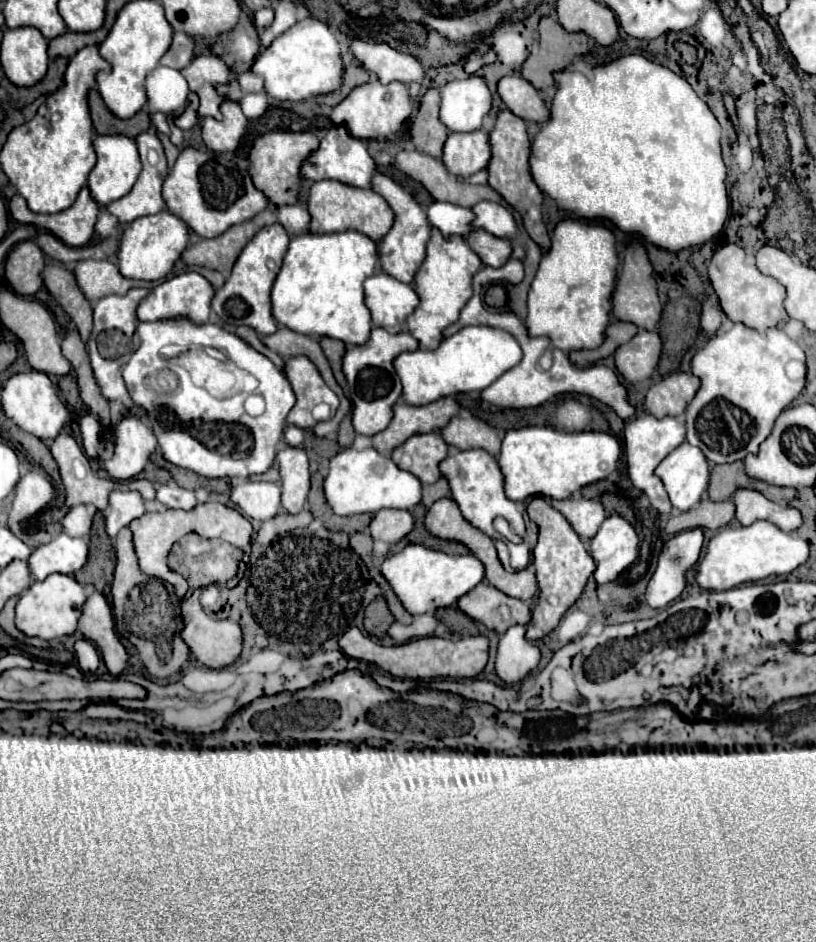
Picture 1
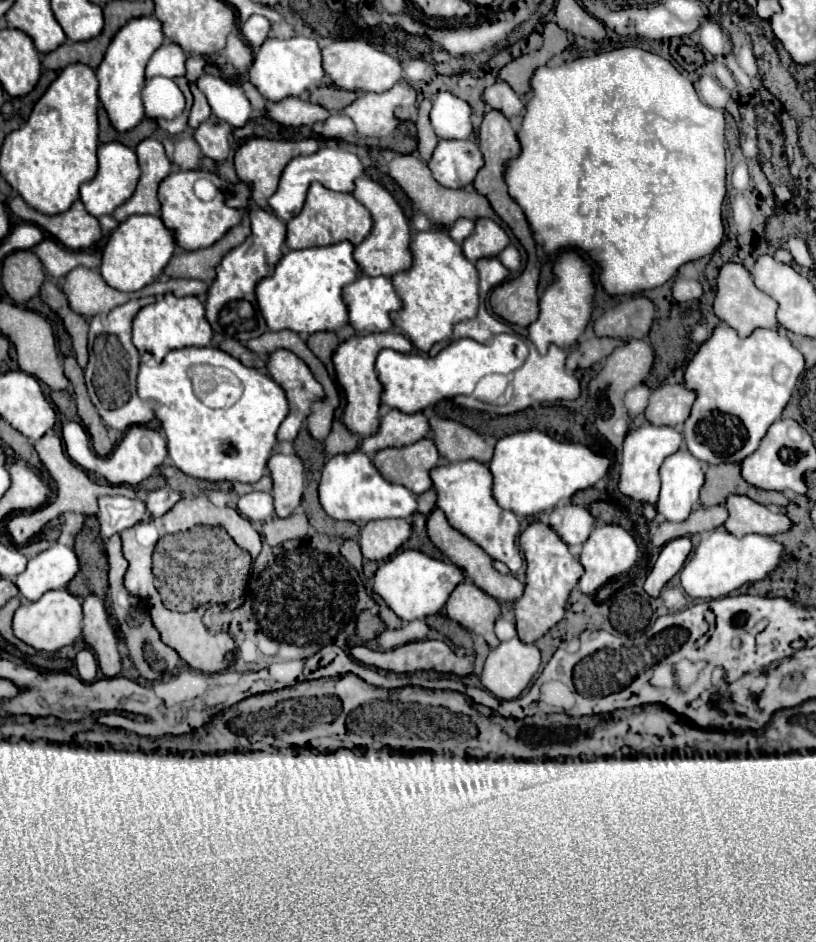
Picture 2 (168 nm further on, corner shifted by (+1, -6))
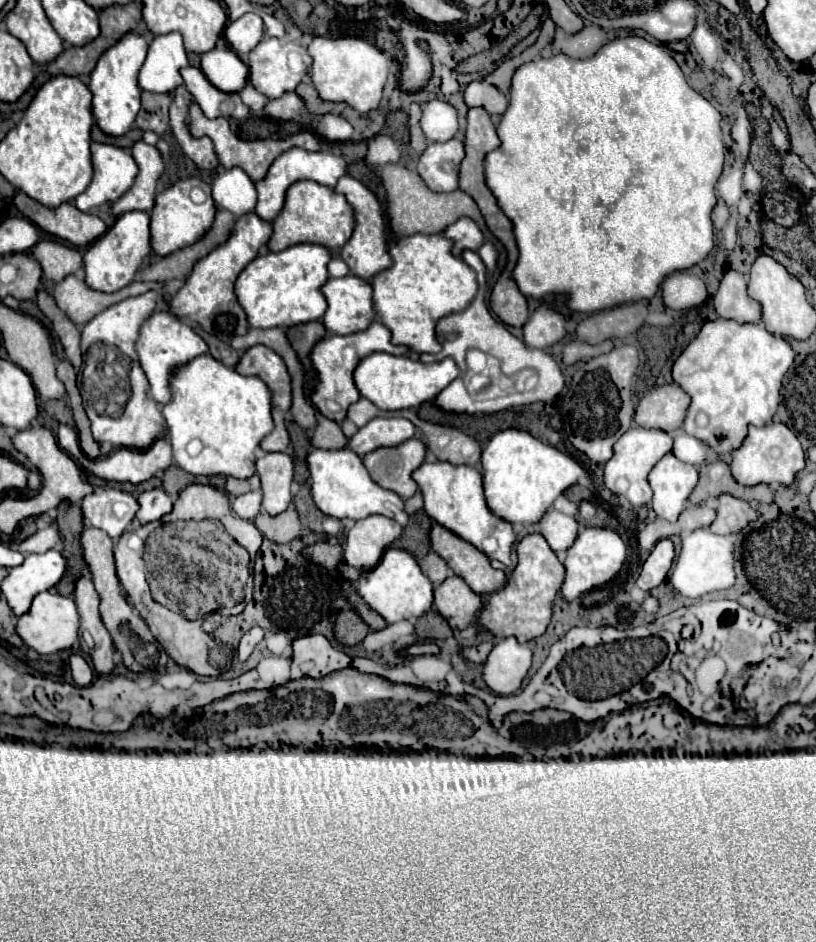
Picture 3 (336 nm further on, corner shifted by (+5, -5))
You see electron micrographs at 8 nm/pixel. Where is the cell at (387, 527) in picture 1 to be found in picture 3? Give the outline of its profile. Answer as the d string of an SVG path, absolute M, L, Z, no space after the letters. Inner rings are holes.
M370 515L366 519L356 521L356 525L346 535L346 563L360 569L374 567L386 547L392 545L400 535L402 525L384 515Z

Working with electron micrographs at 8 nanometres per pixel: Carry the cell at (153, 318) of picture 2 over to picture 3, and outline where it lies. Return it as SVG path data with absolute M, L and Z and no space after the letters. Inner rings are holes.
M154 311L140 327L140 335L136 341L136 351L140 357L140 365L148 377L150 383L150 395L154 401L158 401L160 405L164 405L170 399L170 389L168 389L168 381L170 381L170 371L174 367L180 367L184 363L188 363L190 359L208 353L208 345L204 343L204 339L186 323L182 323L174 313L170 311Z

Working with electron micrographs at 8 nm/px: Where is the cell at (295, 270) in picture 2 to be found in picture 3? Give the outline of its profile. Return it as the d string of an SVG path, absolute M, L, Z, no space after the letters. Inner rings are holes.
M302 243L284 251L270 251L258 255L236 281L236 297L248 315L250 327L294 327L324 317L328 303L322 293L322 285L328 281L330 249L324 245Z

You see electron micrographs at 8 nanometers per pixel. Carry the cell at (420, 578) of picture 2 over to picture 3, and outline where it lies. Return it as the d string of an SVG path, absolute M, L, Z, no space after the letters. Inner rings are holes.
M402 549L384 551L380 563L368 571L364 571L358 579L358 593L362 599L378 611L388 623L396 623L402 619L418 619L426 611L430 611L434 603L434 585L420 569L414 555Z

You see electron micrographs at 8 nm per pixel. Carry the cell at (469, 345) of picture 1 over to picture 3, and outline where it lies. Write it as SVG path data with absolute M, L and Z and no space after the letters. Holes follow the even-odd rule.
M372 353L358 363L354 371L354 381L360 395L370 399L376 407L384 411L398 411L398 409L420 407L424 401L436 399L438 393L460 375L462 371L458 369L452 357L434 363L422 363L422 361L412 361L408 357L396 357L390 353Z

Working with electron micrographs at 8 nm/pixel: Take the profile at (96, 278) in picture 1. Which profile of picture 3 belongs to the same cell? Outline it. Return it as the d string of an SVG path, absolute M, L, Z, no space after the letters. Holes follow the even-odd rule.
M68 275L64 277L56 289L54 289L54 299L58 303L58 307L72 319L72 323L76 325L84 325L88 323L88 319L96 317L100 311L108 309L114 303L120 303L128 297L136 297L142 295L150 289L160 291L162 285L160 283L144 283L144 281L134 281L128 287L116 291L116 293L102 293L96 289L90 289L86 285L86 281L78 275Z

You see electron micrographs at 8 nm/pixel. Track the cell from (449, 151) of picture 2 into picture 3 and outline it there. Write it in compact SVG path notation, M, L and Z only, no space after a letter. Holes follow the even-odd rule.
M460 139L430 143L416 169L432 191L454 191L458 189L458 171L462 159L464 143Z

